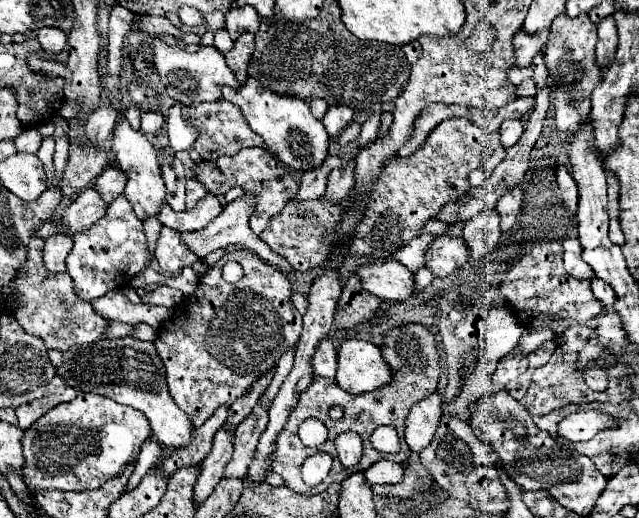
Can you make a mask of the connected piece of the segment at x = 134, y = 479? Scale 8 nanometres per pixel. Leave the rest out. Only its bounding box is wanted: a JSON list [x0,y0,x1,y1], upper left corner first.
[124,441,162,493]

